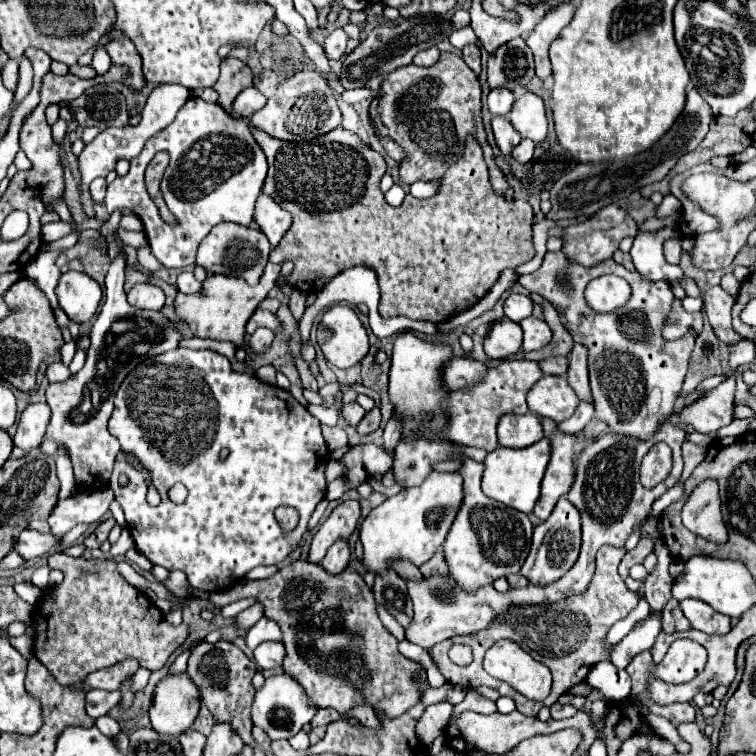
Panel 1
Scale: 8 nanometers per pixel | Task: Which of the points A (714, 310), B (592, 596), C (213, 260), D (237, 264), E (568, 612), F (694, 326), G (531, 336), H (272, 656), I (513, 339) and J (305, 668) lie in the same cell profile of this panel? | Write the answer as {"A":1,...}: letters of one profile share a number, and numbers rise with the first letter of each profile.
{"A":1,"B":2,"C":3,"D":3,"E":2,"F":4,"G":5,"H":6,"I":7,"J":8}

